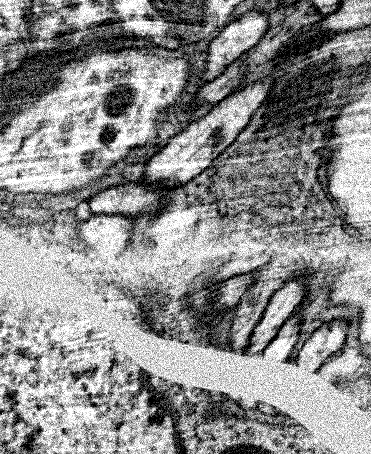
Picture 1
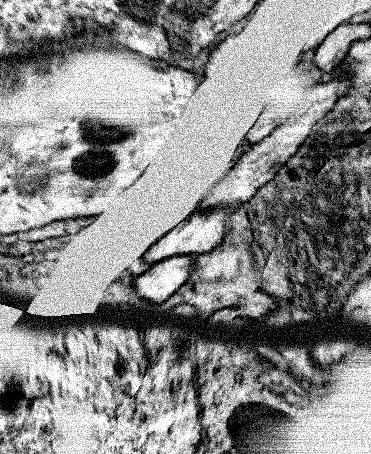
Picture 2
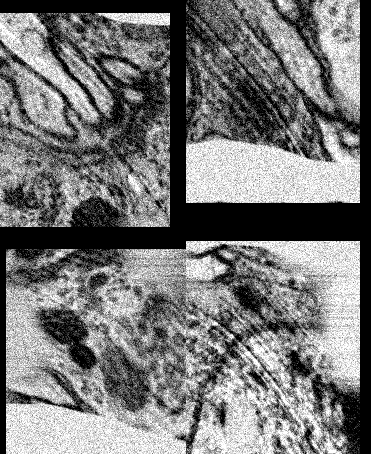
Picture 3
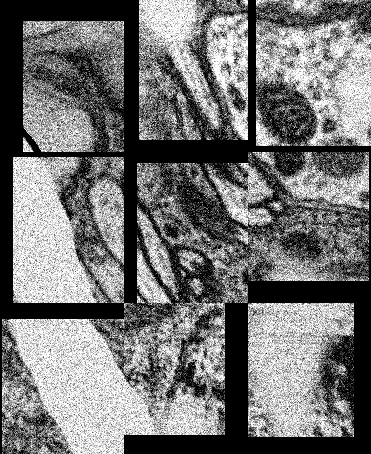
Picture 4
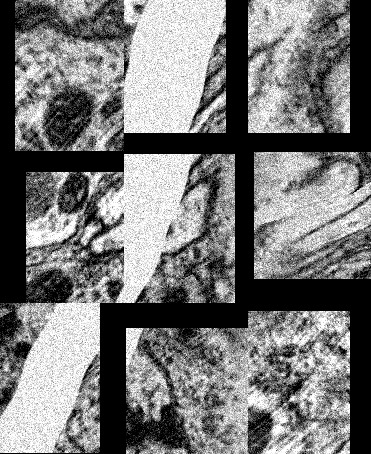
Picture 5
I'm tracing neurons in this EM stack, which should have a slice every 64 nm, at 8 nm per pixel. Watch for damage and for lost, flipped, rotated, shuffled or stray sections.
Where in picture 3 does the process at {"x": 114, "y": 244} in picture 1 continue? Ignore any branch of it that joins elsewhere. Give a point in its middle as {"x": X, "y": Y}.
{"x": 205, "y": 268}

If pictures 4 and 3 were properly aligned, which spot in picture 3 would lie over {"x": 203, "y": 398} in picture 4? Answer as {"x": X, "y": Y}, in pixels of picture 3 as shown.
{"x": 221, "y": 430}

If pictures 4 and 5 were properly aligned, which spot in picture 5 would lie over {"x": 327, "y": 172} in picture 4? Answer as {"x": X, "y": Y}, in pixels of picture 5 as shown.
{"x": 38, "y": 215}

